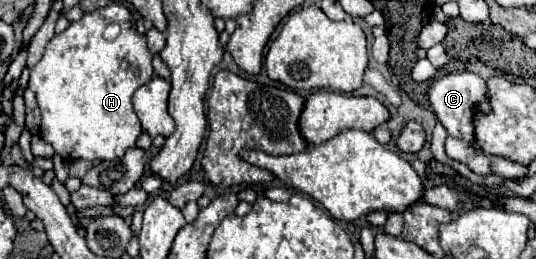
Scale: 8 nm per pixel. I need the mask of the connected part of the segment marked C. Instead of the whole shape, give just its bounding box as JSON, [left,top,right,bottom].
[428,71,488,143]

